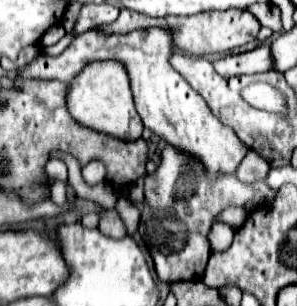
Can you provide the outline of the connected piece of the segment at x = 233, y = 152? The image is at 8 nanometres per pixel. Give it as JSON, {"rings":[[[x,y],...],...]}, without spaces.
{"rings":[[[144,28],[120,36],[102,36],[100,32],[90,30],[76,36],[60,56],[54,58],[42,56],[34,60],[28,68],[24,68],[18,80],[40,78],[40,80],[70,82],[86,64],[94,60],[122,62],[128,72],[136,110],[144,126],[150,128],[160,138],[164,138],[174,148],[190,156],[196,156],[210,176],[216,176],[218,172],[234,174],[234,170],[242,162],[242,156],[246,156],[248,148],[238,140],[238,136],[230,128],[226,128],[210,112],[206,100],[172,68],[170,64],[172,50],[174,50],[172,36],[170,32],[166,32],[166,28]]]}

